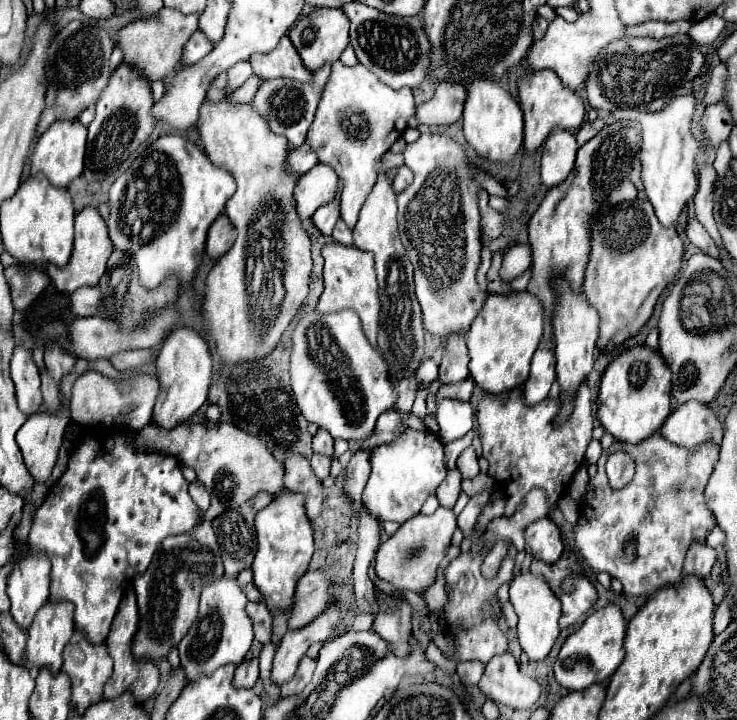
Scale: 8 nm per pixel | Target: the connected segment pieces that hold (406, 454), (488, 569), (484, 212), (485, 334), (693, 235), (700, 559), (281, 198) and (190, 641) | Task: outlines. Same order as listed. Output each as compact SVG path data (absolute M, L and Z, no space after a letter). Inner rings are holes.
M408 430L392 444L382 444L372 450L372 472L362 492L362 504L378 522L398 522L420 514L422 504L436 492L440 482L446 478L444 446L432 432Z
M498 542L498 546L496 548L492 548L488 554L486 554L486 558L484 558L484 562L482 562L482 574L486 576L486 578L492 578L492 576L496 576L496 570L498 570L498 566L500 566L500 560L502 558L506 558L506 542Z
M488 192L480 194L480 236L482 242L494 242L504 230L504 216L488 206Z
M512 292L508 296L488 294L482 310L466 332L470 354L470 378L488 394L502 394L526 382L530 360L544 332L544 306L530 292Z
M688 210L686 236L688 236L688 240L690 240L694 246L698 246L702 252L706 252L706 254L710 254L710 256L718 258L718 248L714 246L712 238L710 238L710 236L708 236L708 232L702 228L702 224L700 224L700 222L694 218L692 210Z
M692 542L688 552L686 552L686 562L684 562L684 576L696 574L700 578L706 578L716 562L716 552L706 546L704 542Z
M226 92L224 98L218 102L204 100L196 128L198 128L204 150L212 150L212 162L218 166L224 166L238 184L234 196L226 202L226 214L230 222L234 222L238 236L234 240L234 246L228 250L228 254L222 256L210 270L208 280L206 280L206 300L204 300L204 320L208 324L212 338L216 340L216 350L224 362L236 364L236 362L264 358L276 348L282 332L288 328L290 320L294 318L296 310L300 308L300 304L304 302L308 294L312 258L310 258L310 238L306 230L302 228L302 222L296 214L296 206L292 198L300 176L292 174L286 166L286 158L288 158L286 138L272 134L268 128L268 122L250 104L234 104L230 96L232 92ZM252 228L254 228L254 236L256 234L262 236L262 266L264 266L262 322L254 318L254 306L250 306L250 294L246 294L246 288L244 288L246 286L246 238L250 236ZM232 272L244 276L244 280L240 282L242 288L232 288Z
M218 578L212 584L204 586L202 596L200 596L200 610L190 626L188 634L182 638L178 644L180 652L180 662L184 666L186 678L196 680L198 674L214 672L224 664L240 664L250 650L250 644L254 640L252 632L252 622L250 616L246 614L246 596L238 588L236 580L232 578Z

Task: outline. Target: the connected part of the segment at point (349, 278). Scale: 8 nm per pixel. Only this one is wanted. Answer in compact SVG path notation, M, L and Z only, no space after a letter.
M328 244L322 248L324 256L324 292L318 300L318 312L336 312L336 310L354 310L362 322L362 330L366 332L368 342L378 350L376 334L378 334L378 314L380 314L380 300L378 300L378 284L374 272L374 260L370 252L362 252L358 248L346 248L340 244Z

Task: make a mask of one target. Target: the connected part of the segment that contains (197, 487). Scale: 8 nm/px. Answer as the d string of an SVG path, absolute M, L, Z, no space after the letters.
M192 482L190 484L190 496L194 500L194 504L200 508L200 512L206 512L210 508L210 496L206 492L206 488L202 486L202 482Z

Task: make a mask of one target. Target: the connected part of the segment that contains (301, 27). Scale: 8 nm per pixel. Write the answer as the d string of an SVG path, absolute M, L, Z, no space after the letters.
M314 10L306 20L298 20L290 32L288 38L292 40L294 48L298 50L302 62L308 70L318 70L324 62L336 62L344 48L348 46L348 18L342 10Z

